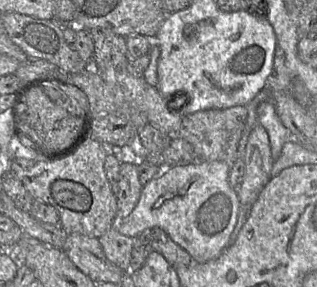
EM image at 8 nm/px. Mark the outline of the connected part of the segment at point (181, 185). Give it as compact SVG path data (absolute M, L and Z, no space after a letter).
M196 161L167 167L160 177L143 185L137 205L127 217L117 219L116 213L114 227L132 238L159 227L185 249L193 261L213 260L228 246L241 210L237 190L228 181L229 172L230 164L224 161Z

